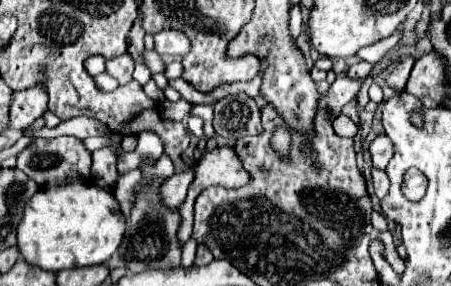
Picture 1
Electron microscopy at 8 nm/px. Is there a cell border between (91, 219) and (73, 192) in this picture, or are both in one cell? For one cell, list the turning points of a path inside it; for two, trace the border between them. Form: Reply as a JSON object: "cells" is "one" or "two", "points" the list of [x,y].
{"cells":"one","points":[[85,206]]}

